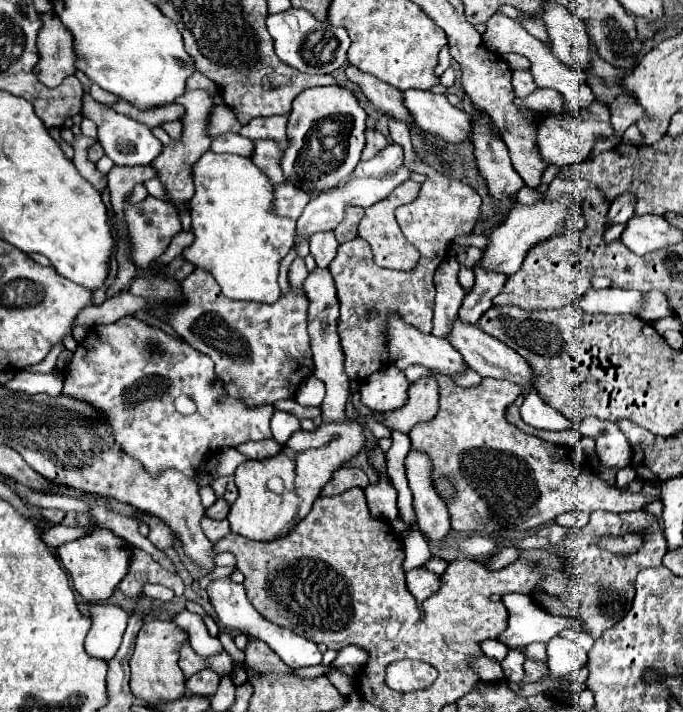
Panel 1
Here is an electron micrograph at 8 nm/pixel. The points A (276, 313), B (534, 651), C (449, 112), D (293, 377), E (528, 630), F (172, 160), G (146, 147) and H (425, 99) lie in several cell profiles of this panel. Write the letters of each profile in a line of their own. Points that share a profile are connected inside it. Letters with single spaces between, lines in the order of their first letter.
A D
B
C H
E
F
G

